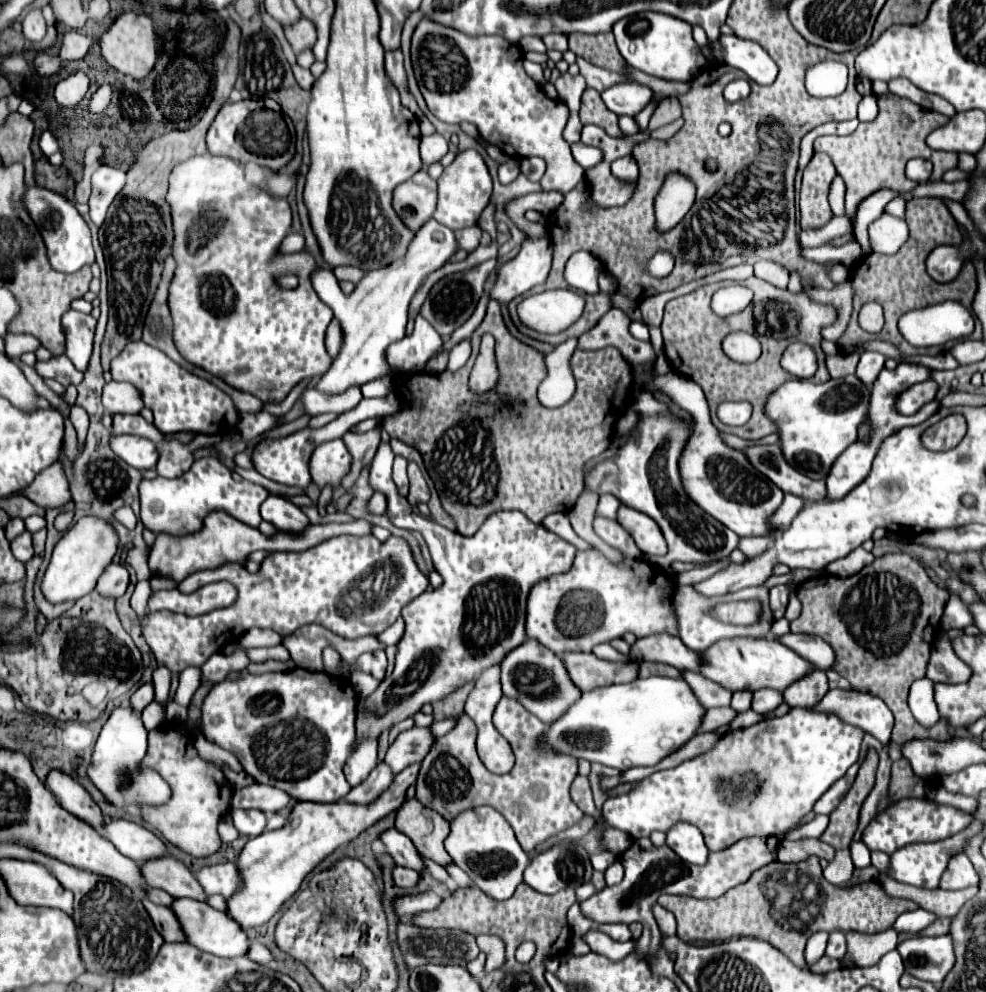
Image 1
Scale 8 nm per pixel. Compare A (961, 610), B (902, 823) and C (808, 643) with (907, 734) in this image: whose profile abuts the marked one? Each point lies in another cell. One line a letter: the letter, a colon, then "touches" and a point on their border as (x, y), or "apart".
A: touches (943, 611)
B: apart
C: touches (821, 639)

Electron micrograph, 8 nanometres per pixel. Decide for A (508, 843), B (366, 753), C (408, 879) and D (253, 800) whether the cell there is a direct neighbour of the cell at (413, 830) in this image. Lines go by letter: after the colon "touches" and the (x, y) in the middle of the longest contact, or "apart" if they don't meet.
A: touches (443, 843)
B: apart
C: apart
D: apart

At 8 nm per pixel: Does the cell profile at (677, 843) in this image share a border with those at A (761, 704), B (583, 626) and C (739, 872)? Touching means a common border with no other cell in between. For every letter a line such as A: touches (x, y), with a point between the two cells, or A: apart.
A: apart
B: apart
C: touches (684, 859)

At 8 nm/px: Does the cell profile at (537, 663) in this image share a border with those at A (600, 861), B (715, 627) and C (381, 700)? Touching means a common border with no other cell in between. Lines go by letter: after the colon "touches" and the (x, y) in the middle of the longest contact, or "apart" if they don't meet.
A: apart
B: apart
C: touches (511, 650)

